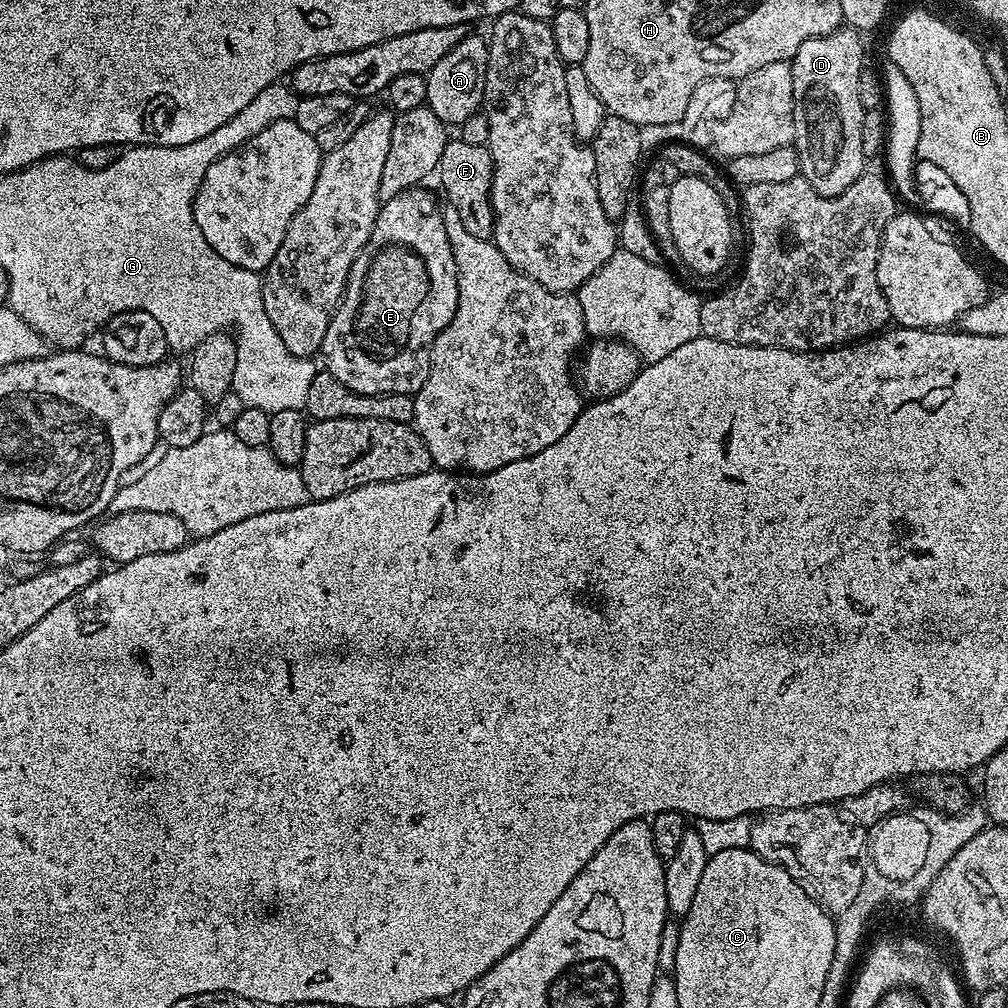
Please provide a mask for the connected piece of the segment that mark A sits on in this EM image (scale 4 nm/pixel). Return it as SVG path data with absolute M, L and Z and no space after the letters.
M466 34L438 66L434 66L426 74L426 107L438 114L445 126L459 126L476 112L481 111L486 86L486 62L488 61L488 41L482 35Z

